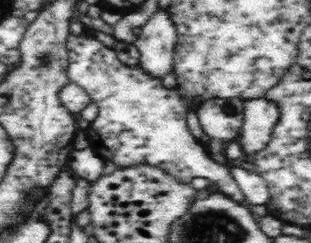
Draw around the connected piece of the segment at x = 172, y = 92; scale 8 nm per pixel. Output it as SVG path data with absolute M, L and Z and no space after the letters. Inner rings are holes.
M71 35L67 48L69 81L86 90L98 108L97 116L86 132L90 147L102 159L114 162L117 167L148 163L161 167L182 181L204 177L216 185L214 191L238 204L248 205L227 166L212 160L208 149L191 134L186 119L189 101L182 99L178 86L164 87L162 77L152 75L139 63L125 65L118 60L114 49L104 46L92 35Z

